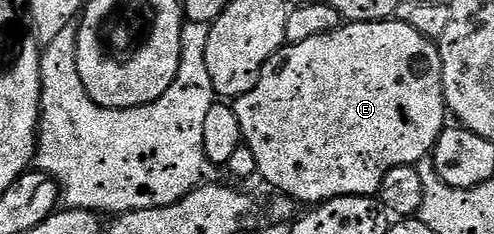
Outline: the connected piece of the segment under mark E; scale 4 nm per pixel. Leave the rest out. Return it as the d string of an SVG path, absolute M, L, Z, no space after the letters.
M388 20L386 22L347 22L339 27L339 29L329 32L325 36L313 36L313 40L301 40L294 44L284 45L283 49L278 50L265 64L265 68L261 72L261 80L257 84L257 88L253 88L253 92L249 92L245 96L234 99L233 105L237 112L237 120L241 124L241 132L243 133L243 145L249 148L249 152L253 152L253 156L257 156L257 168L259 169L258 177L264 178L269 185L275 189L280 195L288 198L294 198L296 203L311 202L307 204L322 204L328 202L330 198L344 198L352 194L353 196L368 196L378 195L381 184L385 180L385 176L393 168L398 166L415 166L422 163L423 158L432 153L435 149L435 142L439 139L439 134L445 129L443 122L443 114L445 115L445 103L443 101L443 69L441 68L441 56L439 55L438 45L432 39L421 36L421 32L413 32L413 28L409 28L409 24L398 20Z

